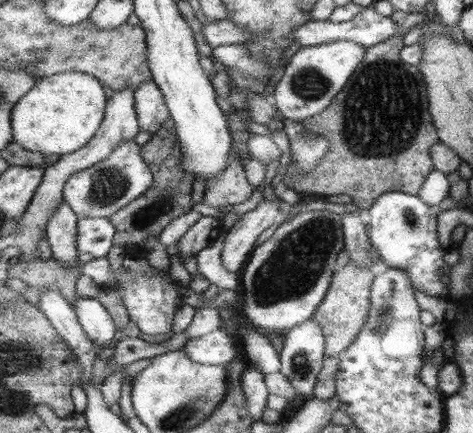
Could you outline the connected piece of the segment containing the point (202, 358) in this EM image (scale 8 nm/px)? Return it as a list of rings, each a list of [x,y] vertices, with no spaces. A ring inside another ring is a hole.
[[[221,328],[198,338],[189,338],[181,350],[185,350],[191,362],[201,365],[227,366],[235,357],[235,344]]]

